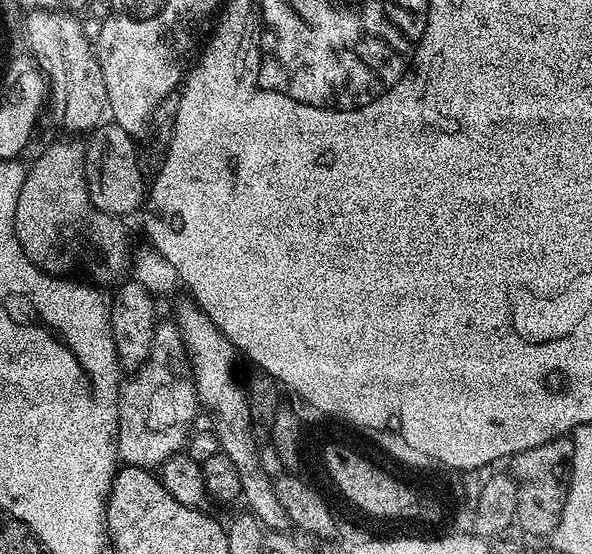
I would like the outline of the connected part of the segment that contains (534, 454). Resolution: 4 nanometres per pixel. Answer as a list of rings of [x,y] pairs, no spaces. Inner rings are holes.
[[[567,436],[523,450],[510,459],[509,473],[517,488],[518,529],[523,529],[527,534],[554,535],[555,526],[567,502],[567,489],[571,487],[572,460],[573,444]]]

